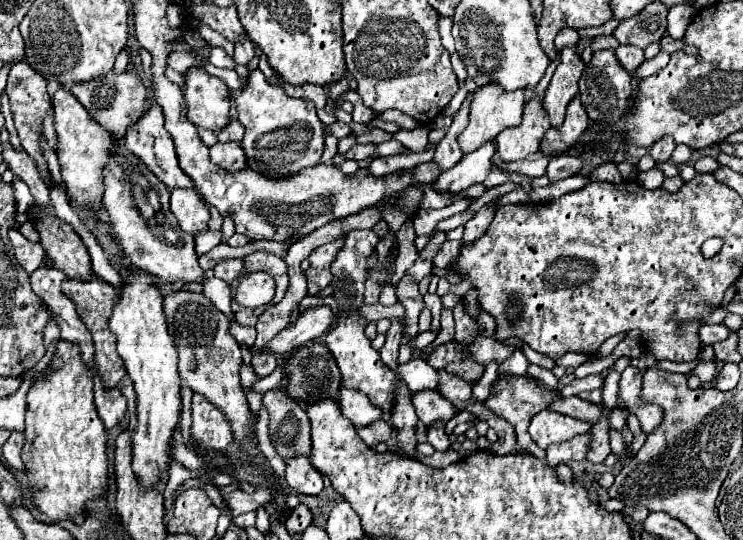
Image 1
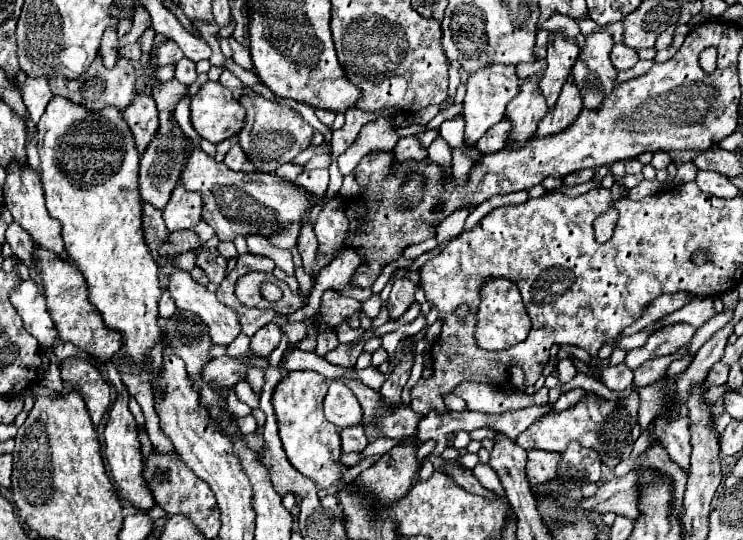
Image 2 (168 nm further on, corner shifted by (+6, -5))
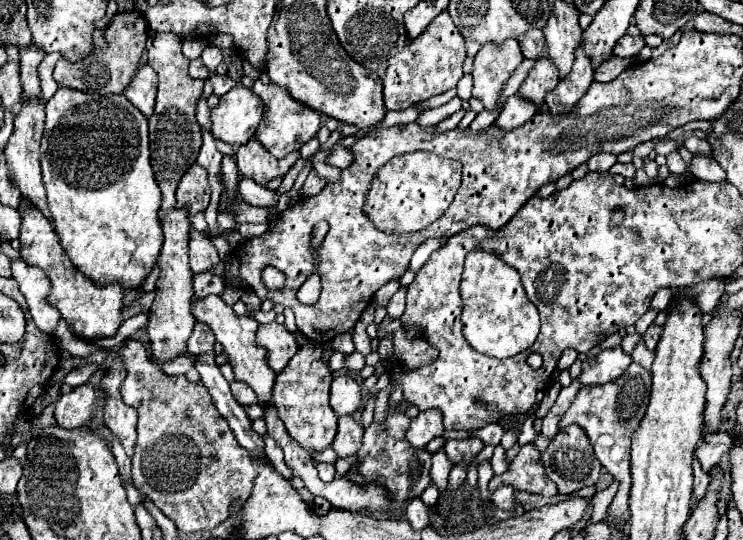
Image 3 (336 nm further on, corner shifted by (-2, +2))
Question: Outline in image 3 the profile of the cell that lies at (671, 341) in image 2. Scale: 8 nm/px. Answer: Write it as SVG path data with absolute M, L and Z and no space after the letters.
M658 325L648 327L644 343L646 343L646 347L648 347L650 351L654 351L654 349L656 349L656 345L658 345L658 341L660 341L660 335L662 335L662 327L658 327Z

